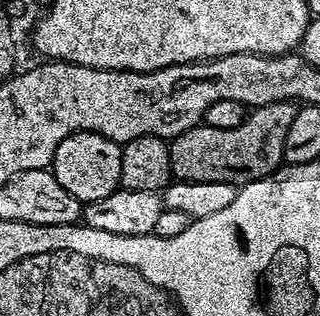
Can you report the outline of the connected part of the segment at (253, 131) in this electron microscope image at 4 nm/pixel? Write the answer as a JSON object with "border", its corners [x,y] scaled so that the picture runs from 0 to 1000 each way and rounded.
{"border":[[[928,323],[831,326],[797,335],[744,389],[744,402],[656,402],[619,392],[603,408],[534,437],[531,528],[547,570],[594,579],[719,579],[731,589],[778,585],[841,560],[891,519],[888,468],[906,389],[919,389]]]}

